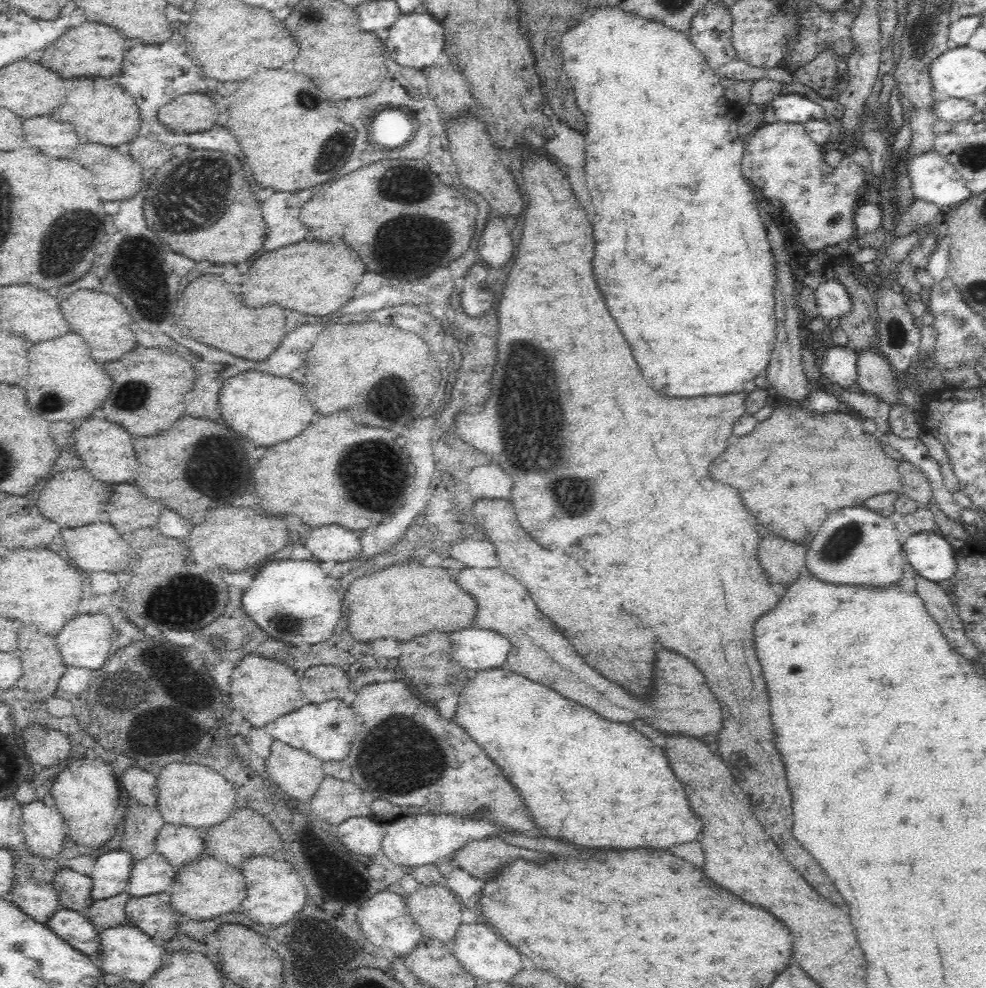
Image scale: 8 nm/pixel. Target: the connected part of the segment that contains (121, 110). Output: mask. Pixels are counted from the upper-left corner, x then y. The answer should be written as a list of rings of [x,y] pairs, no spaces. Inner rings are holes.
[[[80,78],[80,80],[68,82],[68,96],[54,116],[60,118],[62,122],[72,124],[76,132],[80,136],[86,136],[86,140],[90,142],[119,147],[138,136],[141,127],[138,112],[132,96],[124,92],[120,86],[106,84],[102,78],[96,78],[96,80]]]

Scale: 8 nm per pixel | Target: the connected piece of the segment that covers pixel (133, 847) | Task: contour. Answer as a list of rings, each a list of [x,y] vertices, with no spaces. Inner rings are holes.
[[[137,804],[123,813],[124,836],[122,847],[133,856],[133,863],[156,852],[155,838],[167,823],[154,805]]]

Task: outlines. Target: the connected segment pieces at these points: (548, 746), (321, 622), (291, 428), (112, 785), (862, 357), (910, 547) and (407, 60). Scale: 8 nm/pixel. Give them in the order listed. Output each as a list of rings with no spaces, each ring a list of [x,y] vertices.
[[[507,667],[490,668],[468,674],[466,682],[459,693],[455,721],[462,727],[476,742],[478,746],[490,754],[490,758],[502,768],[504,776],[518,788],[518,792],[524,798],[524,804],[528,806],[528,812],[534,816],[536,824],[546,832],[550,838],[558,838],[564,842],[574,842],[586,848],[602,848],[602,846],[618,846],[618,848],[666,848],[666,846],[676,846],[676,844],[686,844],[698,838],[702,832],[702,820],[690,810],[690,800],[686,800],[686,790],[682,790],[682,784],[674,776],[674,772],[668,768],[668,758],[662,748],[658,748],[652,740],[644,738],[640,732],[636,732],[632,725],[614,724],[588,707],[579,705],[572,700],[558,694],[548,687],[535,683],[522,675],[508,670]]]
[[[276,560],[266,564],[242,596],[242,611],[274,640],[286,644],[315,645],[328,640],[344,613],[344,600],[326,584],[318,564],[308,560]]]
[[[254,370],[228,378],[218,394],[218,402],[222,416],[226,416],[226,424],[230,424],[238,434],[258,440],[260,446],[272,446],[280,440],[298,436],[304,428],[308,428],[310,416],[314,416],[314,410],[304,396],[302,384],[296,384],[290,378],[278,378]]]
[[[93,757],[69,761],[53,780],[49,793],[64,817],[71,845],[90,846],[95,850],[102,848],[115,835],[118,825],[116,816],[122,805],[116,779],[110,764]]]
[[[871,346],[856,350],[856,356],[856,382],[858,382],[858,388],[862,390],[862,393],[874,394],[874,396],[890,406],[900,403],[910,407],[912,410],[918,406],[923,406],[923,397],[919,393],[912,391],[910,387],[908,390],[902,390],[899,393],[896,381],[894,381],[894,370],[879,348]]]
[[[927,531],[908,536],[902,552],[907,566],[923,579],[936,583],[954,578],[956,547],[937,532]]]
[[[426,13],[404,14],[389,28],[388,40],[386,40],[386,50],[390,52],[390,58],[403,67],[410,67],[417,71],[427,72],[435,65],[436,60],[442,54],[444,46],[444,29],[442,25]]]

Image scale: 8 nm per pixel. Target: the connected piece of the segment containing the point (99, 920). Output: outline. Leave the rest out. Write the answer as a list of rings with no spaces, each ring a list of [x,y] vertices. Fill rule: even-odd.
[[[125,891],[112,898],[107,898],[108,900],[94,901],[92,908],[84,915],[98,930],[129,924],[126,917],[126,904],[132,900],[131,898],[132,896]]]

